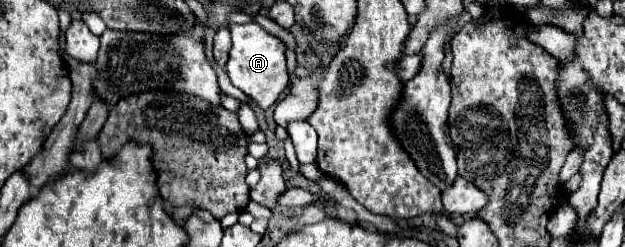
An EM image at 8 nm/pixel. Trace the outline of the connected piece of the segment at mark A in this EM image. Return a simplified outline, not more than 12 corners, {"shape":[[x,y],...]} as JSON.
{"shape":[[230,25],[226,73],[268,109],[290,83],[284,43]]}

